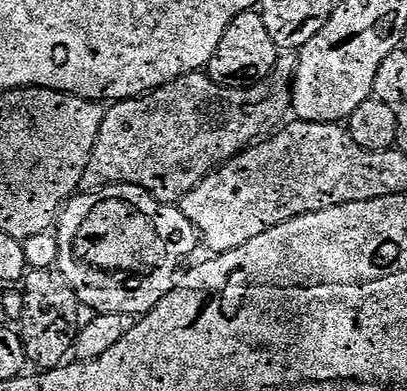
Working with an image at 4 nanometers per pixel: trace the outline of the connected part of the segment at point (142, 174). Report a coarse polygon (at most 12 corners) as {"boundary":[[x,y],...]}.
{"boundary":[[293,58],[182,75],[102,116],[110,184],[181,201],[283,126]]}

